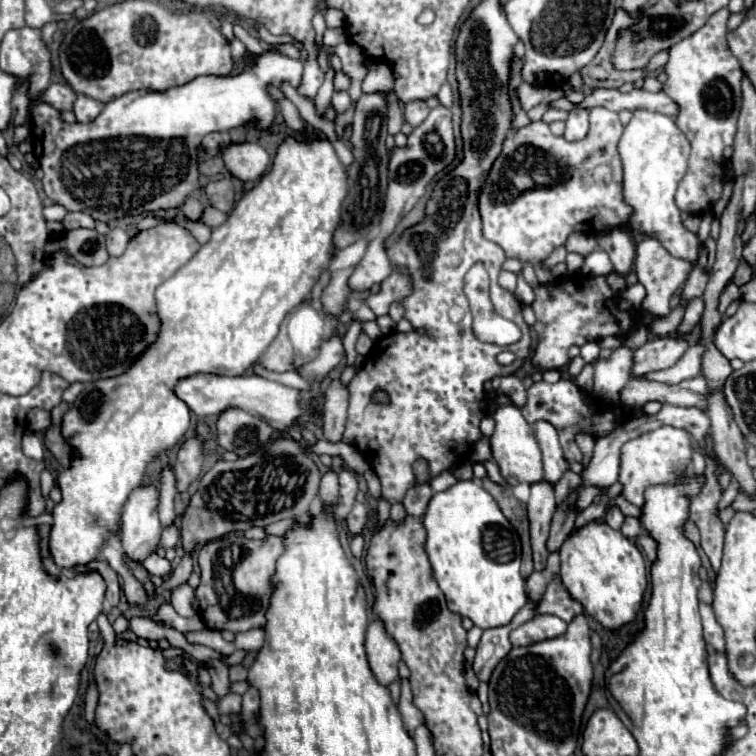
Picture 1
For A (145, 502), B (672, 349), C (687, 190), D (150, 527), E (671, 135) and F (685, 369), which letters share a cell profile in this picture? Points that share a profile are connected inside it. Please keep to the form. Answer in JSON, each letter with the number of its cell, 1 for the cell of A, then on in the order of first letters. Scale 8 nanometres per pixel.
{"A":1,"B":2,"C":3,"D":1,"E":4,"F":5}

